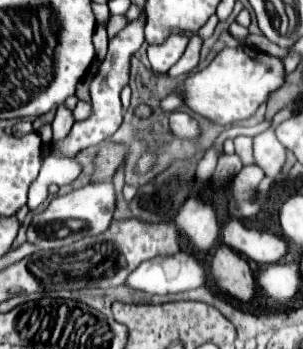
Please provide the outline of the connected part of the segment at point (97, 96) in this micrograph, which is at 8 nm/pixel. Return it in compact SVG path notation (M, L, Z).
M133 20L129 22L113 40L109 40L109 50L107 50L107 56L105 60L101 62L99 66L99 72L93 76L91 80L91 104L93 104L93 116L83 120L83 122L75 122L71 132L63 138L63 140L55 140L51 142L51 148L57 156L65 156L65 158L73 158L77 156L81 150L85 148L91 148L91 146L97 146L101 144L103 140L111 138L121 122L123 122L123 108L121 108L121 90L125 88L127 80L129 80L129 60L131 56L139 50L139 46L145 42L143 38L143 20Z

